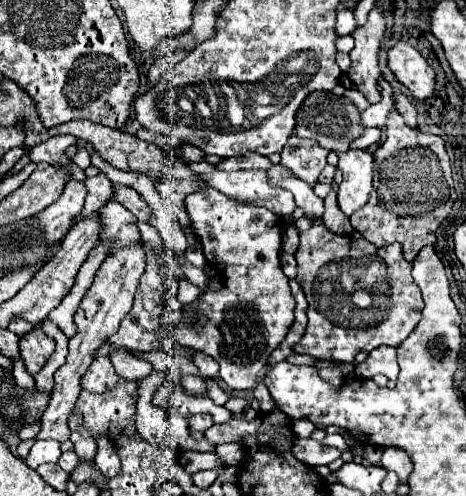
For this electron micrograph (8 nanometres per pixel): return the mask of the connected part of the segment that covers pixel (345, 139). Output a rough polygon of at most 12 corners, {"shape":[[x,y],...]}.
{"shape":[[311,93],[297,137],[347,151],[363,133],[361,113],[343,95]]}

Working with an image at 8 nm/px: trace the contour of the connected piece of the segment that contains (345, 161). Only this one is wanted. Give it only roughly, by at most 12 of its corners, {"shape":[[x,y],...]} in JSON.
{"shape":[[341,153],[337,205],[347,217],[369,199],[373,155]]}

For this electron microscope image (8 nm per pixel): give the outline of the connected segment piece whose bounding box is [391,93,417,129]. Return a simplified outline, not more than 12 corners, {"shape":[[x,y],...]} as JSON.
{"shape":[[393,93],[395,111],[405,123],[417,127],[417,109],[411,97]]}

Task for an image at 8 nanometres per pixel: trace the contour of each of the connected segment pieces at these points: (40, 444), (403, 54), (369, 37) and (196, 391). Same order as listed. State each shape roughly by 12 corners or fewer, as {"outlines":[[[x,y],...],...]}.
{"outlines":[[[35,441],[25,459],[27,467],[57,463],[59,443]],[[409,43],[389,47],[387,65],[413,99],[433,95],[435,71]],[[373,7],[363,27],[353,31],[347,77],[377,103],[379,51],[385,17]],[[183,376],[185,393],[207,395],[207,385],[196,376]]]}

